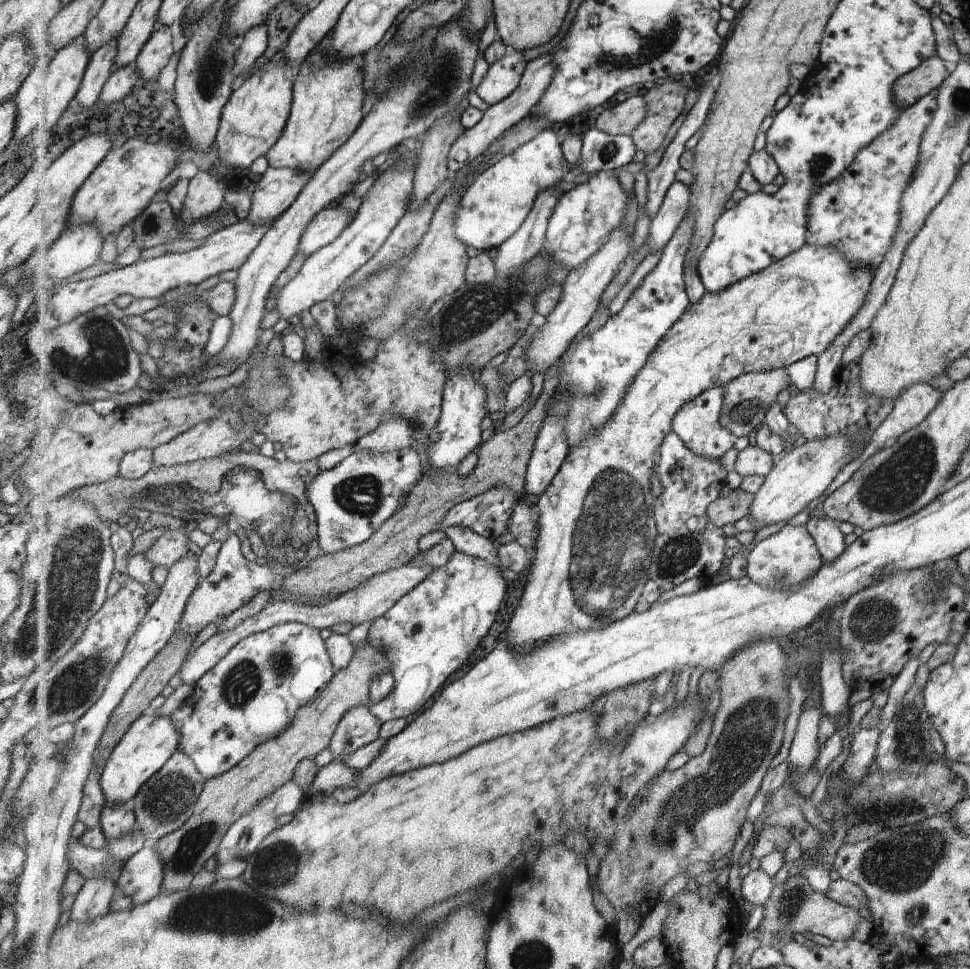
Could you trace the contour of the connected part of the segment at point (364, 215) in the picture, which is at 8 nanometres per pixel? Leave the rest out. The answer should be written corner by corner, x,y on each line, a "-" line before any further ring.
419,146
412,153
401,157
386,171
375,177
375,182
362,200
360,209
352,224
329,246
315,252
302,265
296,276
280,291
273,310
277,311
280,323
295,320
314,304
333,297
333,292
345,284
350,277
362,268
379,252
387,242
399,222
408,214
407,200
414,191
417,166
421,162

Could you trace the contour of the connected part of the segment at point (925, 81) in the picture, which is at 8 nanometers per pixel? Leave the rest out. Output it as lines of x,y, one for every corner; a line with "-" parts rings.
936,55
931,56
916,69
898,78
892,88
893,98
901,108
912,106
931,90
937,90
948,74
946,63

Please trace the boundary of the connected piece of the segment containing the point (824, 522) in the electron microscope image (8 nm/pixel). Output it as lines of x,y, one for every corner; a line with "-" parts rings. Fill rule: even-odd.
827,516
808,520
807,530
815,538
817,547
823,556
824,563
835,562
845,552
845,532
841,530
841,522

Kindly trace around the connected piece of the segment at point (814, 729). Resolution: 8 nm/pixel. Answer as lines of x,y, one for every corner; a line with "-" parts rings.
805,708
798,720
798,727
790,746
790,755
787,760
791,769
801,770
803,762
811,762
811,768
815,765
819,750
819,732
821,718
825,715
824,708

